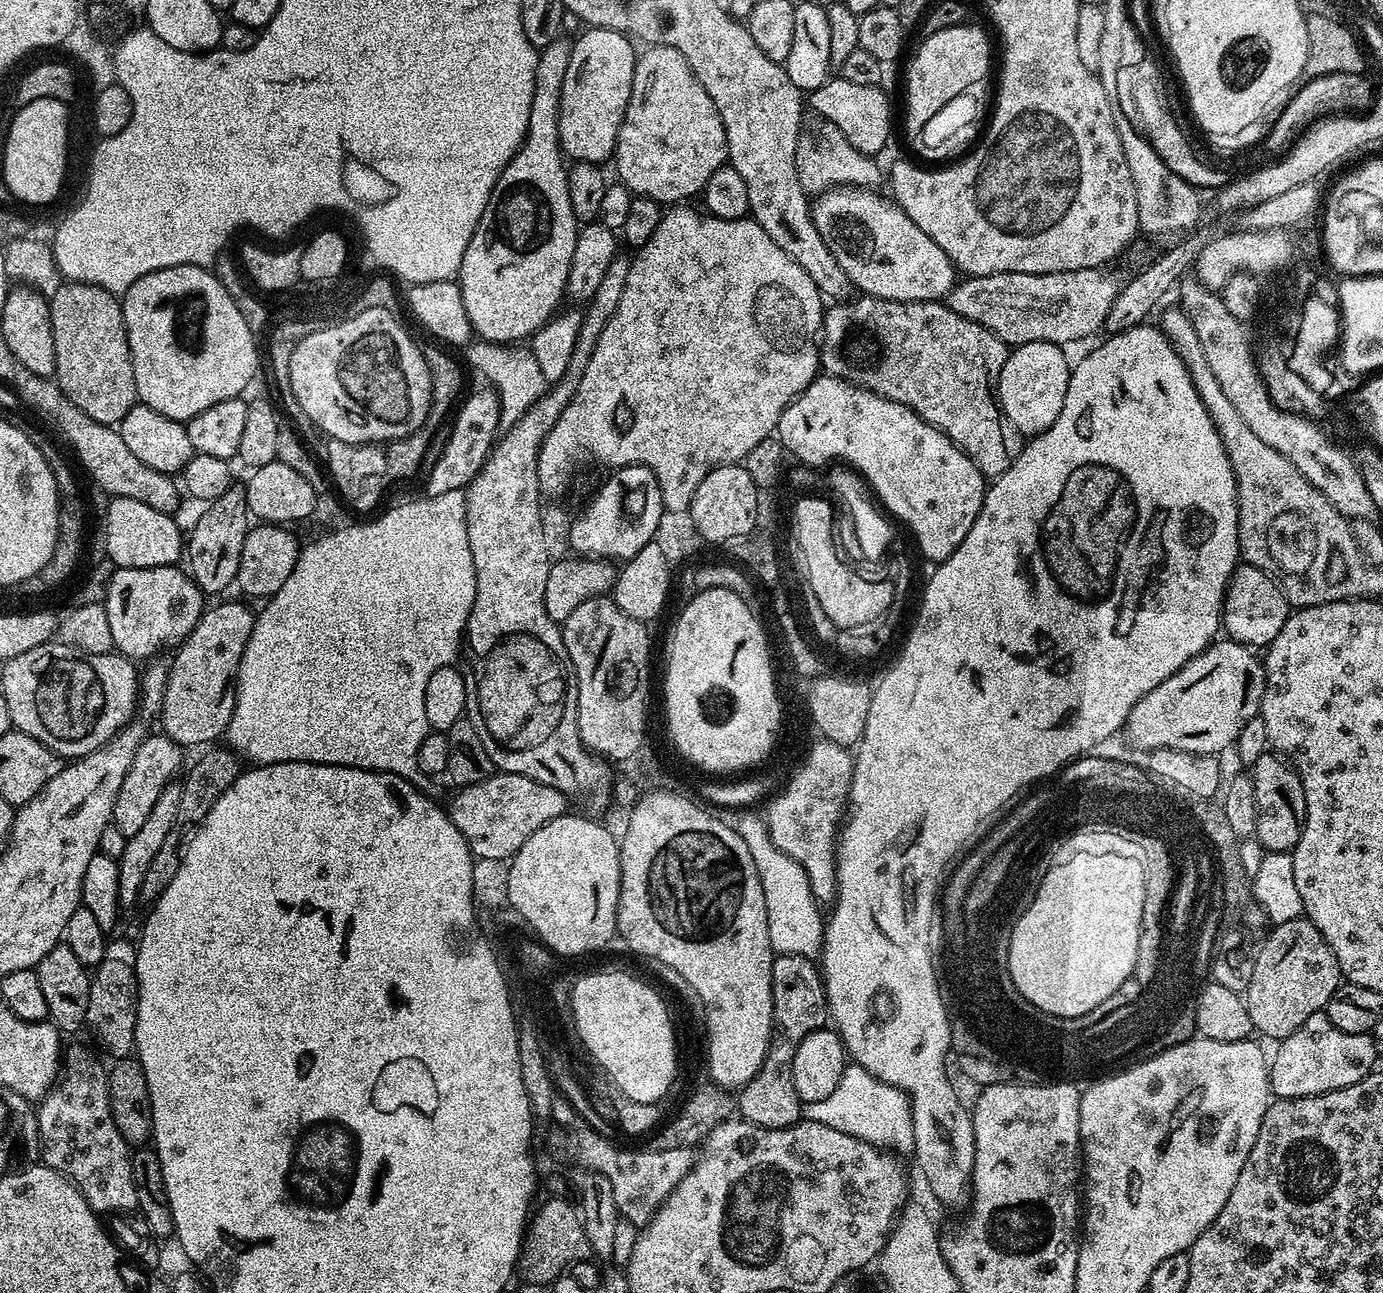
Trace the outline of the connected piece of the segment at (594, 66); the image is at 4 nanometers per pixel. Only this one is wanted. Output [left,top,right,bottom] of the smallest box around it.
[556,28,638,165]

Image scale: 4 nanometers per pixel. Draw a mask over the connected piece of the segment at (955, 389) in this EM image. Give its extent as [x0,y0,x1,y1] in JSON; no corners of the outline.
[820,294,1014,478]

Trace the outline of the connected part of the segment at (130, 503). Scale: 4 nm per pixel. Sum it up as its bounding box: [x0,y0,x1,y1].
[104,496,182,568]

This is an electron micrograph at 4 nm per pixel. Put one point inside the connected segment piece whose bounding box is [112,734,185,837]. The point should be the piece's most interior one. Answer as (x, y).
(157, 760)

